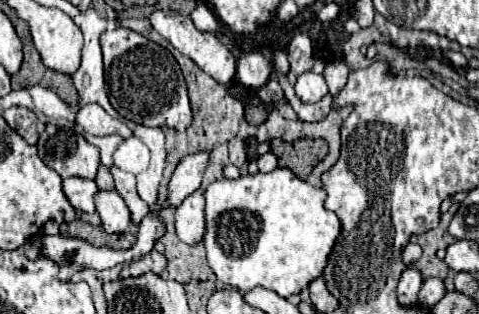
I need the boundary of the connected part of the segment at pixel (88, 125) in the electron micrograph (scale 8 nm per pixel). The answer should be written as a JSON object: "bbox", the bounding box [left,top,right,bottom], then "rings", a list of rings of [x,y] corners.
{"bbox":[75,103,133,137],"rings":[[[95,103],[83,105],[75,115],[75,123],[91,135],[113,135],[113,133],[117,133],[121,137],[131,137],[133,135],[131,129],[125,123],[113,119],[111,115],[107,115],[103,111],[103,107],[99,107]]]}

